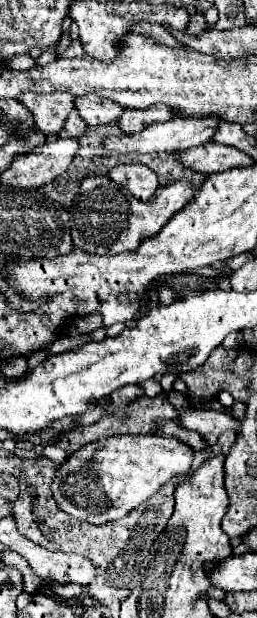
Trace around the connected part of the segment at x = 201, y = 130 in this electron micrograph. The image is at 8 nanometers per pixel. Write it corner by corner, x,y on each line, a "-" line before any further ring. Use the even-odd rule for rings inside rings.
209,115
209,117
173,117
165,123
153,123
149,125
147,129
143,129
141,133
135,133
135,135
121,135
121,137
107,137
105,139
105,147
107,151
103,155
125,155
125,153
131,153
131,151
137,151
137,153
159,153
159,151
185,151
185,149
191,149
191,147
197,147
197,145
203,145
205,141
209,141
213,137
213,133
217,131
221,123
221,117
219,115

